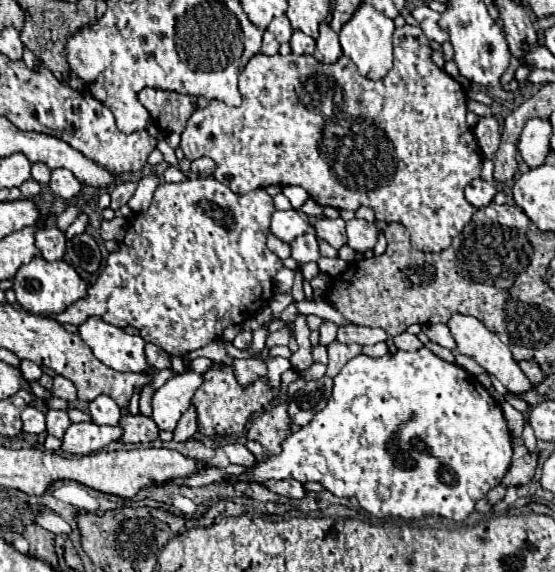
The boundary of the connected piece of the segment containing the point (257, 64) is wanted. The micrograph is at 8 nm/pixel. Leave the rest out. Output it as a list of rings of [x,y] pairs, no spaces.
[[[411,25],[399,27],[393,33],[393,55],[395,55],[395,59],[393,59],[391,71],[383,79],[373,81],[373,79],[361,77],[355,63],[351,63],[351,59],[347,59],[345,55],[341,55],[331,65],[321,65],[313,55],[289,53],[287,57],[283,57],[283,55],[269,57],[269,55],[257,53],[249,59],[249,63],[245,65],[245,69],[239,75],[239,91],[243,95],[241,107],[227,107],[221,101],[212,100],[205,109],[197,109],[189,117],[187,127],[181,133],[181,149],[189,161],[195,161],[199,157],[211,157],[217,163],[217,181],[225,183],[235,193],[243,195],[243,193],[249,193],[259,187],[265,189],[269,185],[279,185],[279,187],[299,185],[323,207],[329,205],[335,209],[351,209],[351,211],[355,211],[361,205],[373,207],[375,217],[379,221],[403,223],[411,235],[411,243],[415,249],[419,249],[423,253],[439,253],[451,245],[451,239],[471,221],[473,213],[477,211],[475,207],[471,207],[471,203],[467,203],[463,189],[471,179],[481,175],[481,157],[483,155],[481,155],[481,149],[477,145],[477,139],[475,139],[471,127],[465,123],[465,113],[467,113],[465,89],[461,87],[459,81],[449,77],[443,69],[439,69],[431,61],[431,47],[429,47],[423,31],[419,27],[411,27]]]

